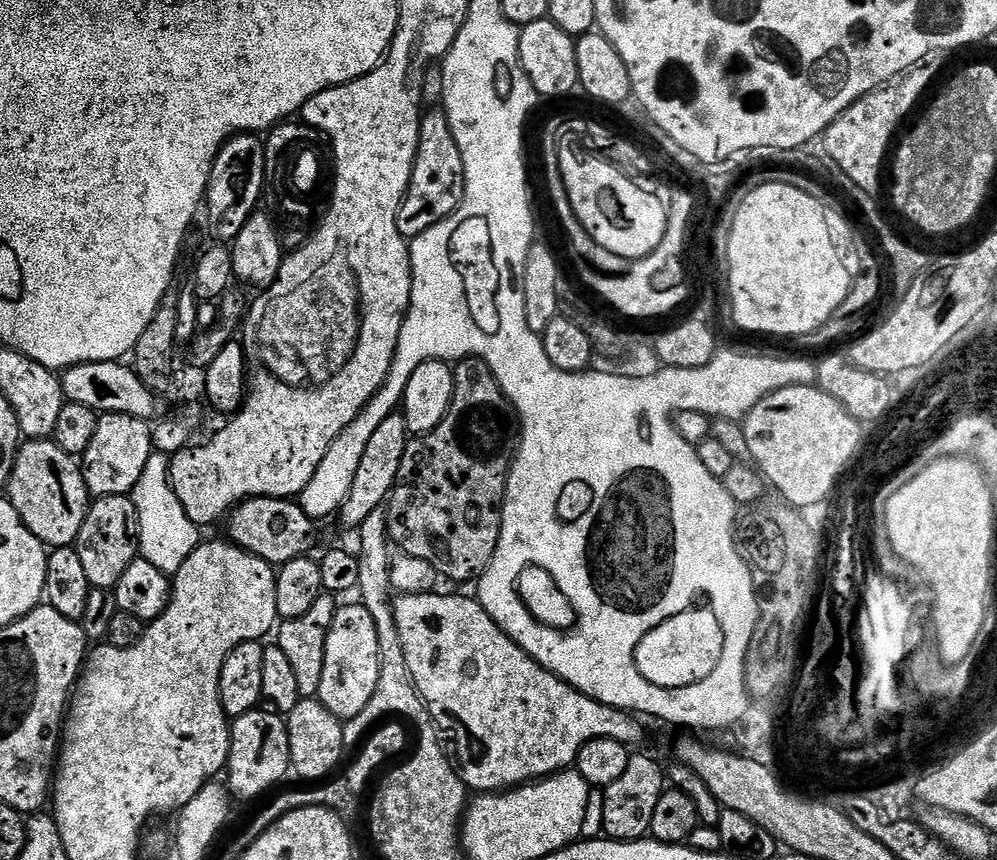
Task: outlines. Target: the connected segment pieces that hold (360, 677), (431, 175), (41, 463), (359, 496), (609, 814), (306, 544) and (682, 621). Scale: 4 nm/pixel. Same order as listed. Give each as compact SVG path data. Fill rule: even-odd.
M363 603L348 604L337 607L330 634L326 638L326 662L322 666L322 682L318 698L342 722L351 722L355 716L368 711L370 698L374 698L374 686L378 686L378 630L374 630L374 618Z
M428 110L420 118L420 137L408 192L396 215L398 230L405 238L420 236L430 226L442 222L458 210L464 197L464 163L448 125L448 117L440 110Z
M52 438L21 443L16 454L14 470L8 479L6 498L14 506L14 510L18 510L25 526L49 549L75 545L78 530L82 530L82 522L86 518L90 503L90 493L84 481L81 465L74 457L60 449Z
M395 412L389 415L382 425L374 430L365 453L362 454L361 465L354 474L353 485L350 494L340 505L338 521L348 530L358 530L362 524L374 512L385 505L392 489L399 481L400 468L405 463L405 448L408 445L410 434L405 424L403 413Z
M629 755L626 771L609 788L603 789L603 835L609 840L642 840L651 833L658 798L666 790L666 772L652 756Z
M250 496L247 500L240 501L235 508L231 509L226 516L228 524L227 539L240 548L254 553L270 565L279 566L290 562L294 558L311 553L312 547L320 540L320 532L317 521L311 520L309 516L300 509L299 503L292 498L281 498L278 496Z
M692 608L660 623L635 648L635 664L644 678L660 684L686 684L713 670L721 654L721 628L708 610Z

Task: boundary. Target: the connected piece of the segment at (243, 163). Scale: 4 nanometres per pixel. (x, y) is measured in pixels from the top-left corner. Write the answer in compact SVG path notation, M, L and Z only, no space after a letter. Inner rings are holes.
M237 132L218 150L212 163L208 191L206 193L206 212L208 208L208 232L216 242L231 242L238 238L238 230L261 207L260 195L266 192L264 179L264 140L250 132Z

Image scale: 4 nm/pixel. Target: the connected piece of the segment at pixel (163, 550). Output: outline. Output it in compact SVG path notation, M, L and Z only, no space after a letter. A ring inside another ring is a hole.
M153 451L152 457L146 462L146 470L142 470L142 478L138 478L130 495L138 510L140 523L139 555L154 562L158 570L174 574L182 566L182 562L190 558L196 545L201 543L202 536L197 521L186 514L182 502L178 502L178 494L174 494L172 479L168 476L169 463L169 457L165 453Z

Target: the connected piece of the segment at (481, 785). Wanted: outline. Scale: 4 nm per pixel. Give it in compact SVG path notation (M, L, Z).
M417 590L397 595L392 609L414 686L437 729L446 737L446 748L460 773L460 780L473 793L499 794L571 769L578 750L594 738L614 738L614 742L629 746L647 738L648 728L644 725L647 723L639 715L606 706L574 690L574 686L534 662L534 658L486 614L479 599L439 596L436 592Z

